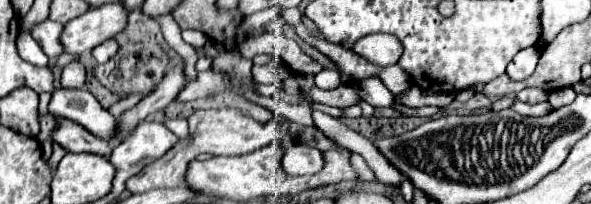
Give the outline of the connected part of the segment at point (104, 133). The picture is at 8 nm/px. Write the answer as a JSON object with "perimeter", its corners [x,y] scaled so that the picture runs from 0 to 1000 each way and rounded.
{"perimeter":[[[144,431],[93,441],[83,500],[83,559],[127,588],[154,657],[164,657],[168,676],[178,676],[178,686],[184,686],[184,647],[191,647],[195,578],[178,529],[171,529],[161,471]]]}

